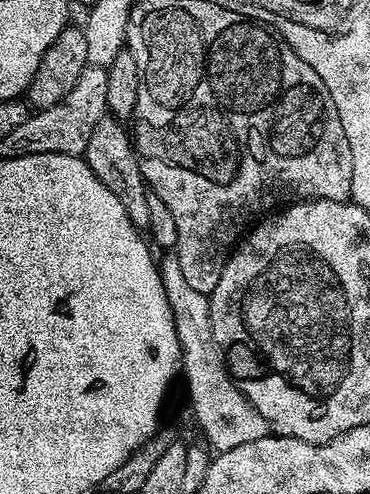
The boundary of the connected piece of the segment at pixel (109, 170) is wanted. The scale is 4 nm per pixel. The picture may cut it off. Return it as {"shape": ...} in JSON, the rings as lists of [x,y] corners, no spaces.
{"shape":[[[113,116],[98,120],[98,124],[94,124],[94,132],[90,132],[90,144],[86,144],[82,157],[94,176],[98,176],[98,180],[102,180],[102,184],[106,184],[106,188],[110,188],[114,196],[118,196],[122,208],[126,208],[126,216],[130,216],[137,228],[146,228],[154,217],[153,203],[140,171],[140,159],[136,157],[133,137],[129,131],[128,134],[124,131],[124,127],[125,123]]]}

